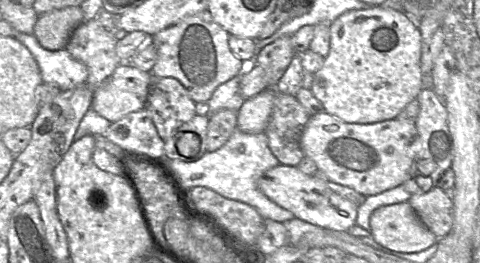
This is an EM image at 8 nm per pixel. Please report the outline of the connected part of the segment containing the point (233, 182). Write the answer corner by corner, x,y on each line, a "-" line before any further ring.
236,129
220,149
206,152
195,162
165,160
164,158
155,162
167,172
182,192
193,187
206,187
225,198
252,206
264,219
273,219
283,223
295,217
292,212
270,200
258,187
261,176
267,170
280,164
270,151
264,133
248,134

